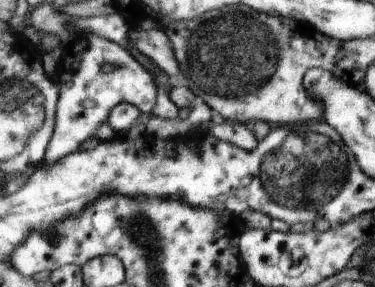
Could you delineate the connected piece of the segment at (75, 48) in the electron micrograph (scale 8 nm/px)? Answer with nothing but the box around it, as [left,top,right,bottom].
[46,32,157,165]

